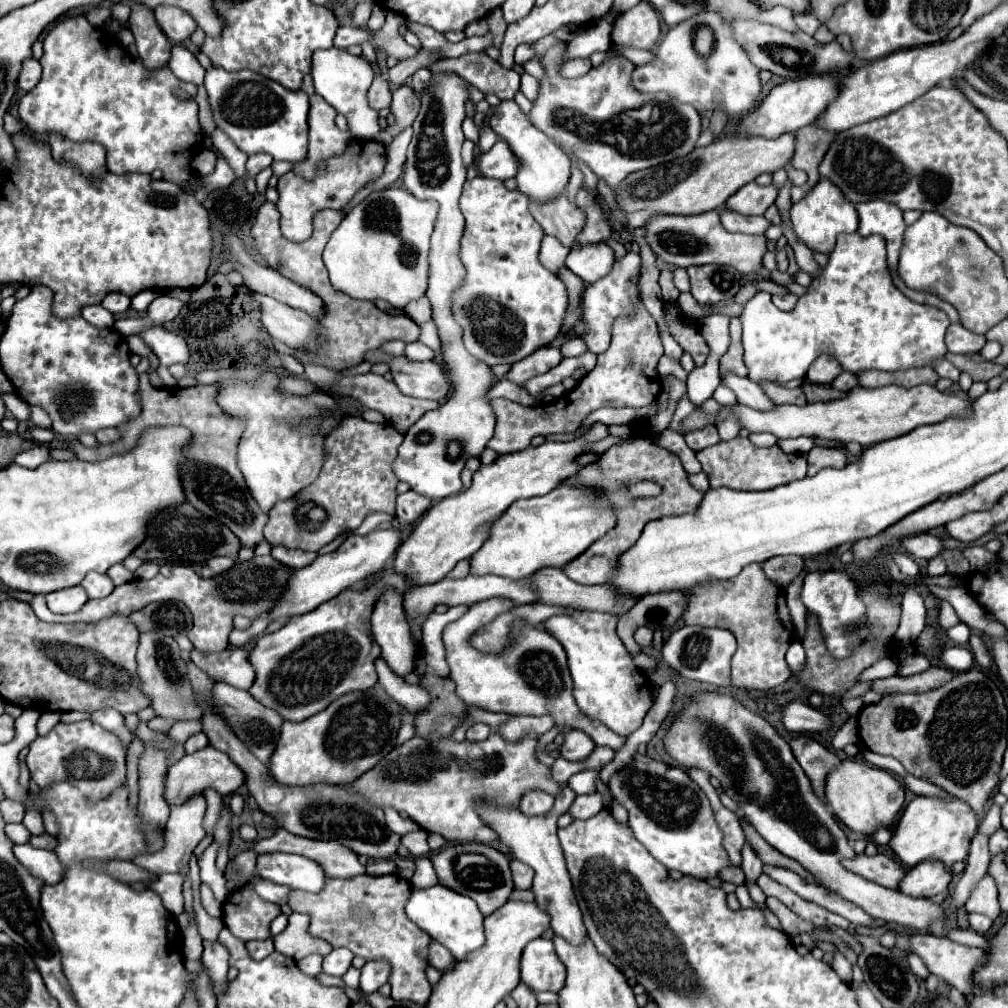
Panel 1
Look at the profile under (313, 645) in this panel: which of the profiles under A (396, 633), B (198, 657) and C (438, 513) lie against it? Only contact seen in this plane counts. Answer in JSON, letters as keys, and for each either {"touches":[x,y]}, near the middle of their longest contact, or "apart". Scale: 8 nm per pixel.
{"A":{"touches":[371,613]},"B":{"touches":[252,667]},"C":{"touches":[401,576]}}

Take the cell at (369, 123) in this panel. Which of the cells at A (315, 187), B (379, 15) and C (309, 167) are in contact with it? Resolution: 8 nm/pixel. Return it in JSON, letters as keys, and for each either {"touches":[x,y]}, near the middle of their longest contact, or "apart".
{"A":{"touches":[363,138]},"B":"apart","C":{"touches":[321,95]}}

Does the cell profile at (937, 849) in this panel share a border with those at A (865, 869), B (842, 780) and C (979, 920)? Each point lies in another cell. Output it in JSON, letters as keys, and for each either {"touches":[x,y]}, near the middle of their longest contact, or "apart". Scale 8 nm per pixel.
{"A":{"touches":[900,862]},"B":{"touches":[898,816]},"C":"apart"}

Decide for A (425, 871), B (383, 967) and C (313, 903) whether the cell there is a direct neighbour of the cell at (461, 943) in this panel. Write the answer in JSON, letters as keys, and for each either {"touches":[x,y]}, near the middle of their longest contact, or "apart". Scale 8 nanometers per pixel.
{"A":{"touches":[425,888]},"B":"apart","C":{"touches":[411,920]}}

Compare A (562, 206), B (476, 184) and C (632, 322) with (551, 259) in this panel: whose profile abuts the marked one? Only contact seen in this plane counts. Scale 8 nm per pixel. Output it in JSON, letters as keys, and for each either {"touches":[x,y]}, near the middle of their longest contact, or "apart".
{"A":{"touches":[557,240]},"B":{"touches":[541,263]},"C":"apart"}

